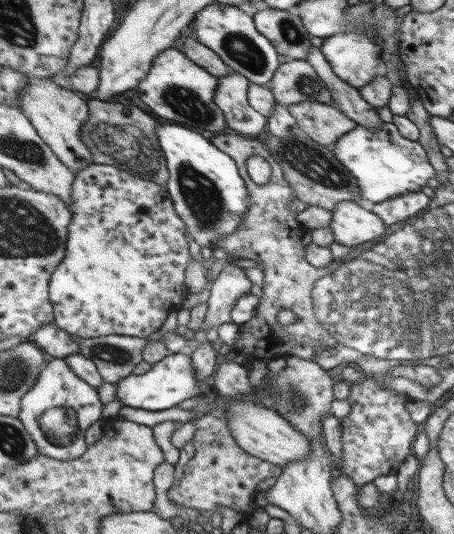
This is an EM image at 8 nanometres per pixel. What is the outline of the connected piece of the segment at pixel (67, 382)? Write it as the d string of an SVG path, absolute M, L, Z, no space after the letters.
M50 358L50 362L43 368L39 375L38 382L31 390L27 391L22 399L22 410L18 416L19 420L26 425L27 432L33 437L38 445L39 455L47 455L59 460L79 460L86 452L88 445L84 442L84 433L93 422L103 416L103 404L99 399L97 389L87 384L74 369L69 361L63 358Z

